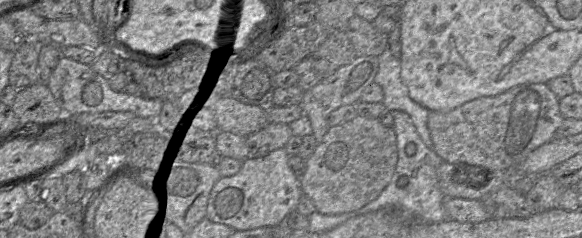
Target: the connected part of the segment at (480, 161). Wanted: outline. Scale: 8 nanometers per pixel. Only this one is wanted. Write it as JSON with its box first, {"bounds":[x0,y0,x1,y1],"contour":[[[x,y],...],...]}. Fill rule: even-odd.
{"bounds":[428,84,564,174],"contour":[[[525,84],[525,85],[520,85],[514,88],[511,88],[509,90],[507,90],[504,93],[501,93],[499,95],[496,96],[487,96],[487,97],[481,97],[472,101],[469,101],[465,104],[463,104],[462,106],[459,106],[451,111],[448,112],[440,112],[440,111],[430,111],[429,116],[428,116],[428,128],[429,128],[429,132],[430,132],[430,136],[433,142],[433,150],[435,151],[435,153],[441,157],[443,159],[443,161],[448,162],[448,163],[452,163],[452,164],[468,164],[468,165],[472,165],[472,166],[481,166],[484,167],[485,169],[483,170],[488,170],[492,173],[495,174],[507,174],[510,171],[513,171],[517,168],[517,166],[527,157],[528,154],[530,154],[533,150],[537,149],[538,147],[540,147],[541,145],[550,142],[553,138],[556,137],[557,134],[557,130],[560,127],[561,123],[563,122],[564,118],[561,115],[560,112],[560,108],[559,108],[559,98],[556,96],[556,94],[554,94],[551,89],[548,87],[547,84]]]}

